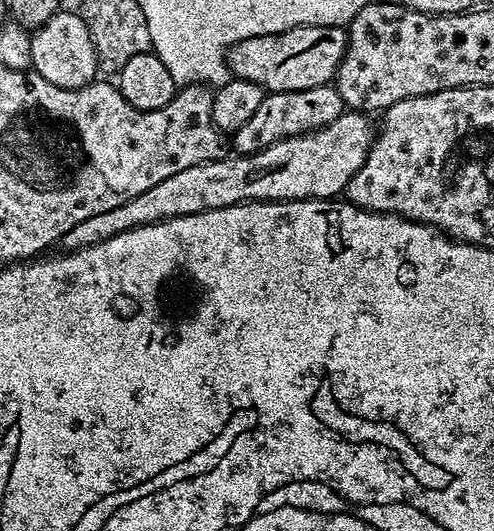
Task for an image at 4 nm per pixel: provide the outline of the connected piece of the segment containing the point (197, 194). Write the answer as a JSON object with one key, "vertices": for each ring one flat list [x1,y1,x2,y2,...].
{"vertices":[[344,110,337,121,318,127,316,131,310,131,297,137,289,137,269,145,265,149,255,151,251,155,232,154,232,159,220,157,210,159,208,163,201,165,189,165,189,169,181,169,181,173,173,173,173,177,165,177,153,189,145,189,145,193,137,193,133,201,125,201,125,205,117,205,117,209,109,209,106,213,97,213,97,217,89,217,81,221,65,233,61,241,64,252,80,251,86,247,92,247,103,241,109,241,109,237,117,237,117,233,125,233,129,229,137,229,154,223,164,223,167,219,185,217,193,213,205,213,213,209,225,209,238,203,284,203,294,199,335,199,342,196,347,190,349,181,365,165,365,157,369,157,369,149,375,141,376,128,371,128,371,123,366,114]]}

